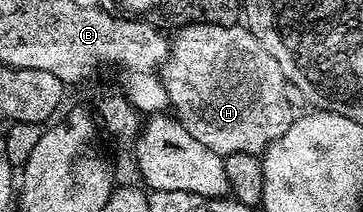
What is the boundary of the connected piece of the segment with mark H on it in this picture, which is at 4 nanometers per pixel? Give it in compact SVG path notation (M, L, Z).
M245 24L237 25L186 25L179 28L173 35L168 45L168 56L160 66L160 80L163 87L166 88L166 100L169 108L172 110L173 116L188 131L188 135L192 135L192 139L200 139L200 143L204 143L204 147L212 147L212 151L220 154L228 153L256 153L261 154L270 142L275 141L286 128L290 126L292 120L292 107L286 98L288 82L284 71L280 71L280 63L276 63L276 59L272 59L272 55L268 55L268 51L264 51L264 47L260 47L260 43L256 39L256 35L252 35Z

